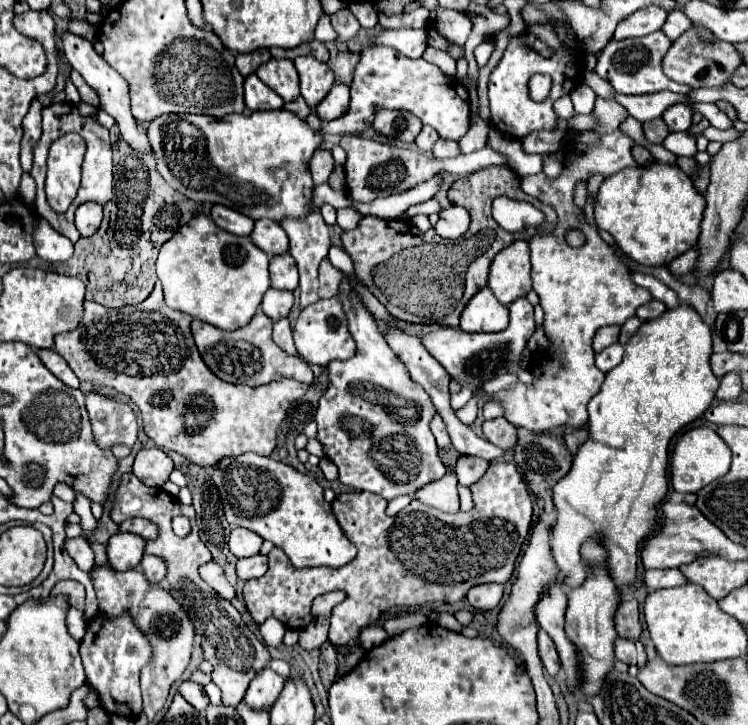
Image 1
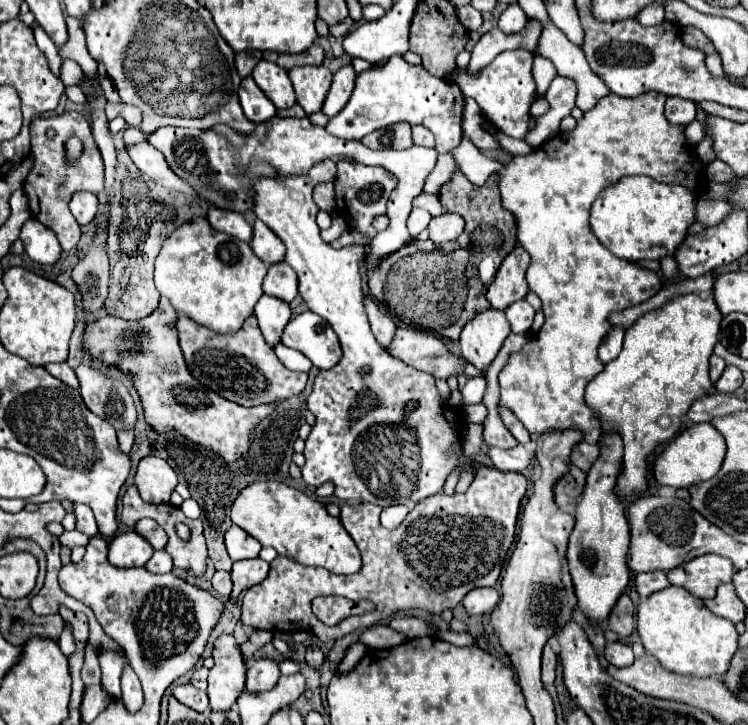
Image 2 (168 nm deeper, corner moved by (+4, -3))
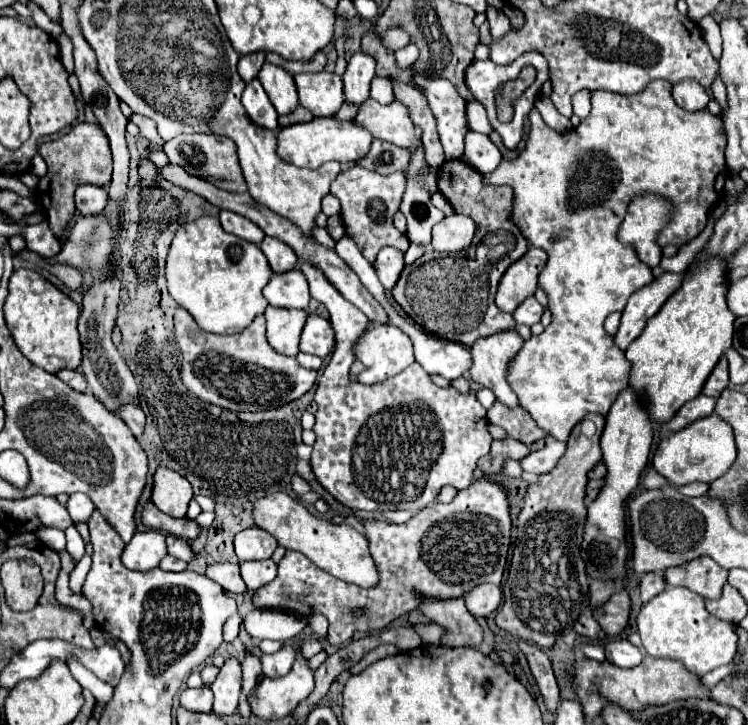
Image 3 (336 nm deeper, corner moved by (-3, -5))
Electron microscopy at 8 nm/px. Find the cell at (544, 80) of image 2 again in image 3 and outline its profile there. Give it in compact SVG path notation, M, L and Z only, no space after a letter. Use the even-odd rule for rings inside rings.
M656 79L636 95L620 95L610 91L594 91L590 117L582 119L578 127L556 133L550 129L540 115L530 113L530 133L526 139L524 151L514 161L502 161L492 175L484 175L486 183L504 185L508 183L514 189L514 213L512 219L528 239L530 247L540 247L548 253L546 269L540 273L538 285L548 293L548 309L552 309L552 323L538 337L530 337L512 367L508 369L508 383L516 391L520 405L530 413L530 417L548 431L558 441L568 441L572 427L586 413L606 415L612 407L620 389L628 387L630 361L624 357L624 351L614 343L614 337L604 331L604 319L612 311L624 311L628 297L652 283L650 267L640 263L632 245L626 245L618 239L620 223L624 221L630 201L644 193L654 193L672 203L672 215L666 227L660 231L660 247L676 245L682 247L692 241L706 227L706 217L710 207L720 199L724 191L724 181L728 175L724 149L726 135L722 133L722 119L712 115L708 109L686 111L676 105L672 97L672 83ZM592 161L598 163L598 175L612 175L608 183L616 183L616 191L610 191L607 199L599 205L581 207L581 211L568 205L568 189L572 185L572 167L582 169Z

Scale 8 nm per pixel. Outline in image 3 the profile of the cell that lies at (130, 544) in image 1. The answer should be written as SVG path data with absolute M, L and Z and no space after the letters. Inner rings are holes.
M148 529L148 531L138 531L132 541L126 545L122 563L128 569L140 569L140 571L150 571L158 567L158 563L166 557L166 535Z

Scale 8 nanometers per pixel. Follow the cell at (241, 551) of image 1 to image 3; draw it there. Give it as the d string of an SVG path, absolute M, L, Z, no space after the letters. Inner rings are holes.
M260 527L244 529L234 537L234 549L240 563L254 559L270 559L276 547L276 539Z

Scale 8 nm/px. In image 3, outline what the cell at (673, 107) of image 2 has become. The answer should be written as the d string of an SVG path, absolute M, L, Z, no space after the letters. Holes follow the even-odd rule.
M684 79L682 83L676 83L672 89L672 95L674 95L676 103L688 111L706 109L706 105L710 101L710 93L692 79Z

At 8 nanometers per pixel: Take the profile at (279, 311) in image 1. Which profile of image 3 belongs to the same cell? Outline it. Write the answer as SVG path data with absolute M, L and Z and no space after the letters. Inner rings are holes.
M278 307L266 309L266 321L268 321L268 343L284 355L298 355L298 343L300 333L306 323L306 311L288 311Z

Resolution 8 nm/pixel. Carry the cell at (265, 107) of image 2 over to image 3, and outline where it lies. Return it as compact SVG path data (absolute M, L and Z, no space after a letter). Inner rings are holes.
M252 79L246 83L244 95L242 95L242 105L246 107L248 117L266 129L276 129L278 127L278 113L272 107L262 83L258 79Z

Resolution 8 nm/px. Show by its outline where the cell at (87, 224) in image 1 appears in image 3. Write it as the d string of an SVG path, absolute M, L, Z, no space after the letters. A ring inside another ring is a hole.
M80 185L76 189L76 209L82 215L100 213L106 207L106 199L108 199L108 193L104 187Z

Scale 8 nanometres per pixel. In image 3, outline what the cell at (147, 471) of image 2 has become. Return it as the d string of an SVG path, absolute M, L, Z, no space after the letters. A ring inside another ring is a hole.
M158 469L154 475L154 491L152 491L152 503L172 517L186 517L188 503L192 499L192 487L174 471Z

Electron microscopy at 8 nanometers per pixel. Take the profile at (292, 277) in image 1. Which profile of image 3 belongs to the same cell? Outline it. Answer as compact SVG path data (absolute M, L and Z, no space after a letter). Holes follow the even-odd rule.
M300 269L272 275L268 285L264 287L264 297L272 307L306 309L310 303L308 281L304 279L304 273Z

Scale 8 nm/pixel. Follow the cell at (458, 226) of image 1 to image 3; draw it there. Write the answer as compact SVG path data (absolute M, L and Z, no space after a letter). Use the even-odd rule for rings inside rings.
M454 213L450 217L444 217L432 229L432 249L440 253L464 251L470 247L474 231L476 231L476 225L468 215Z

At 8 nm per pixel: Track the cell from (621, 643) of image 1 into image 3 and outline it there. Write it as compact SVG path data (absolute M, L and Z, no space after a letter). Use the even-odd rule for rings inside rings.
M616 639L606 643L606 659L616 667L636 667L642 661L642 653L628 639Z

